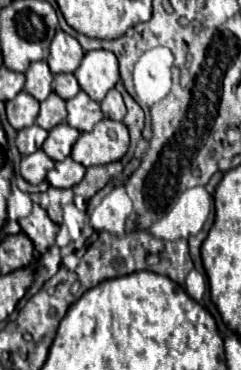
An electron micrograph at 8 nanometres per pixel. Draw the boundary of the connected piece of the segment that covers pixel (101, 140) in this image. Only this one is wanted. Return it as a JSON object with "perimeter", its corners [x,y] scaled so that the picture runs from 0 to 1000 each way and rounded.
{"perimeter":[[[423,322],[390,354],[332,359],[299,403],[299,430],[349,451],[448,446],[498,435],[523,419],[531,386],[539,370],[515,332]]]}

